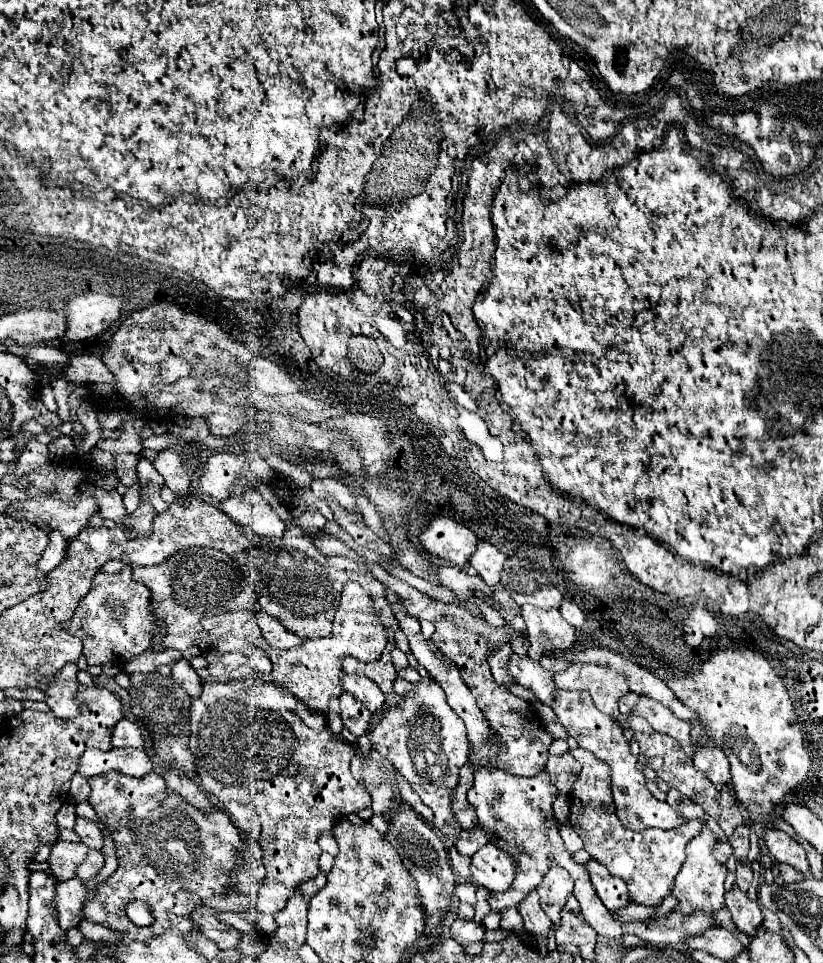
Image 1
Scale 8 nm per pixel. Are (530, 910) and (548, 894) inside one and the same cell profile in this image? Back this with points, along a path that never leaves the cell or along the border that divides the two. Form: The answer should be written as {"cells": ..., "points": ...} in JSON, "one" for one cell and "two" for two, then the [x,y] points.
{"cells":"two","points":[[536,890],[539,904],[545,911],[545,914],[551,919],[554,928]]}

